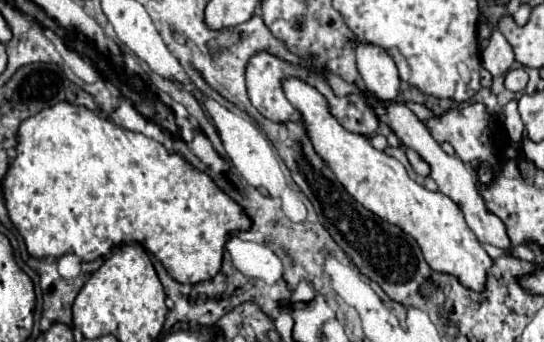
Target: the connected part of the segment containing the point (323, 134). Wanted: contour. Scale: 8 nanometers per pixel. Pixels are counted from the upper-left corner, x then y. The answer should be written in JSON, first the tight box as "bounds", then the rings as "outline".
{"bounds":[284,77,492,293],"outline":[[[290,77],[284,81],[284,93],[288,101],[302,113],[302,121],[316,153],[330,165],[336,179],[360,205],[416,239],[426,263],[434,271],[456,277],[464,287],[472,291],[482,293],[486,289],[492,259],[488,257],[472,229],[466,225],[460,207],[450,197],[418,185],[408,177],[404,165],[398,159],[374,149],[362,135],[342,129],[342,125],[338,125],[338,121],[330,115],[326,99],[314,87],[296,77]]]}

